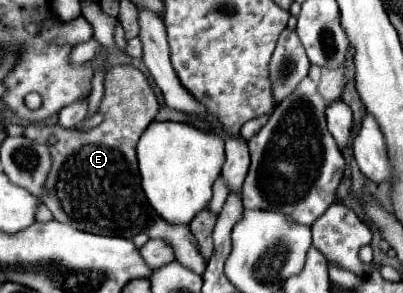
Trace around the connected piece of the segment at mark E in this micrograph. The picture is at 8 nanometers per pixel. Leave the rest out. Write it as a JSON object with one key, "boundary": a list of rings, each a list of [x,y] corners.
{"boundary":[[[130,64],[108,68],[104,74],[104,98],[98,112],[104,120],[88,132],[64,130],[60,124],[46,126],[42,122],[26,126],[24,136],[36,138],[36,142],[52,140],[52,170],[44,186],[42,202],[48,206],[54,220],[84,232],[122,238],[134,238],[144,232],[148,238],[168,242],[178,262],[202,276],[206,262],[198,252],[196,238],[188,230],[188,224],[170,226],[170,222],[164,222],[164,218],[148,206],[140,186],[136,142],[158,114],[158,100],[146,76]]]}

